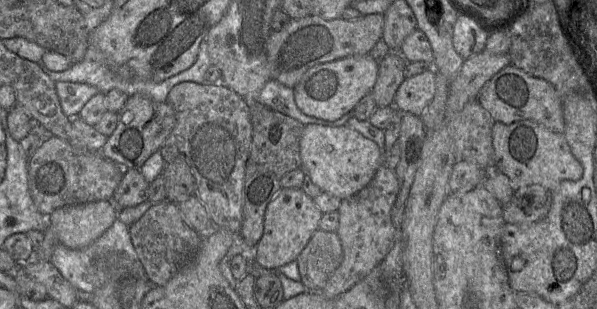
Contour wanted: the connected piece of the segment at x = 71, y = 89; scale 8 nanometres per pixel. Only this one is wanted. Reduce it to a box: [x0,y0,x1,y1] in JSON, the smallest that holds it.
[57,81,99,119]

